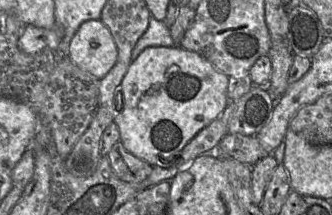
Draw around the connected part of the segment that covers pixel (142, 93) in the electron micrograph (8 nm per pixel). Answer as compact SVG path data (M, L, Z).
M176 45L145 48L130 63L118 91L118 96L122 99L122 108L113 123L119 129L120 141L124 148L153 167L173 166L182 149L229 104L228 83L228 76L216 70L196 52Z

